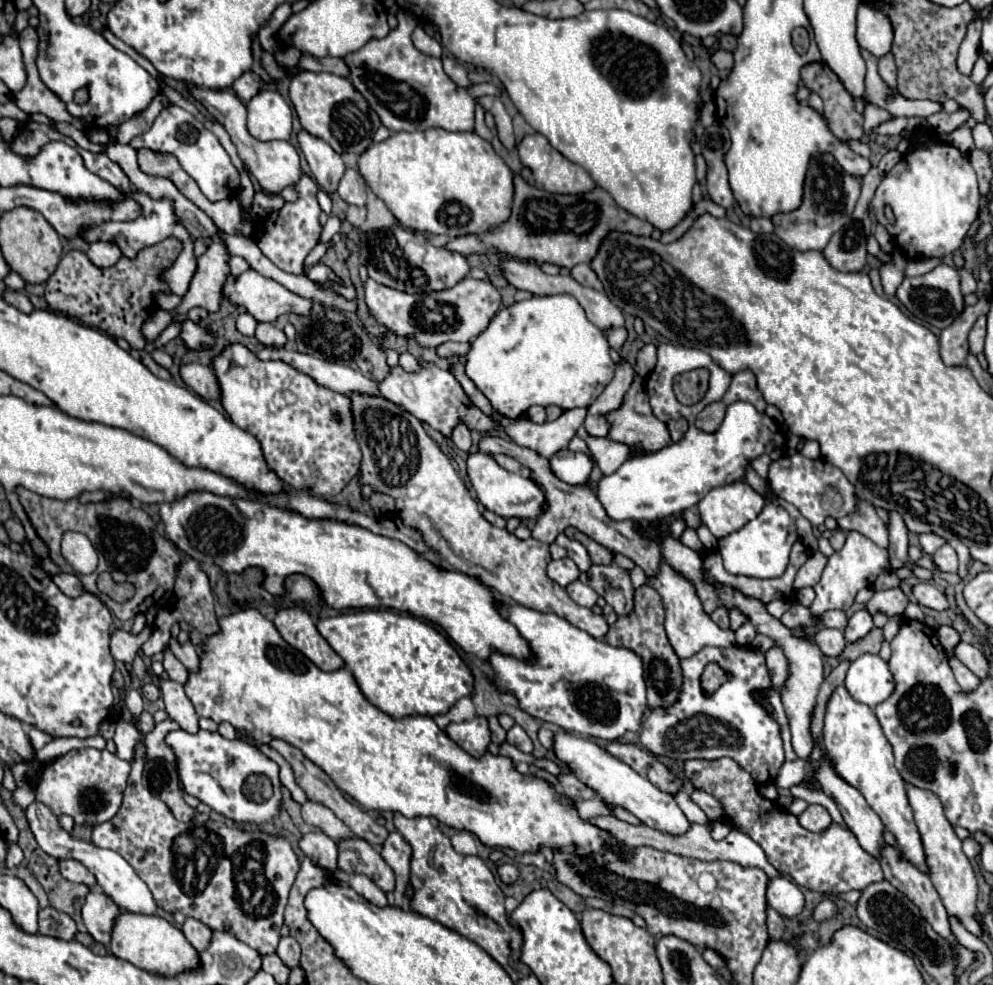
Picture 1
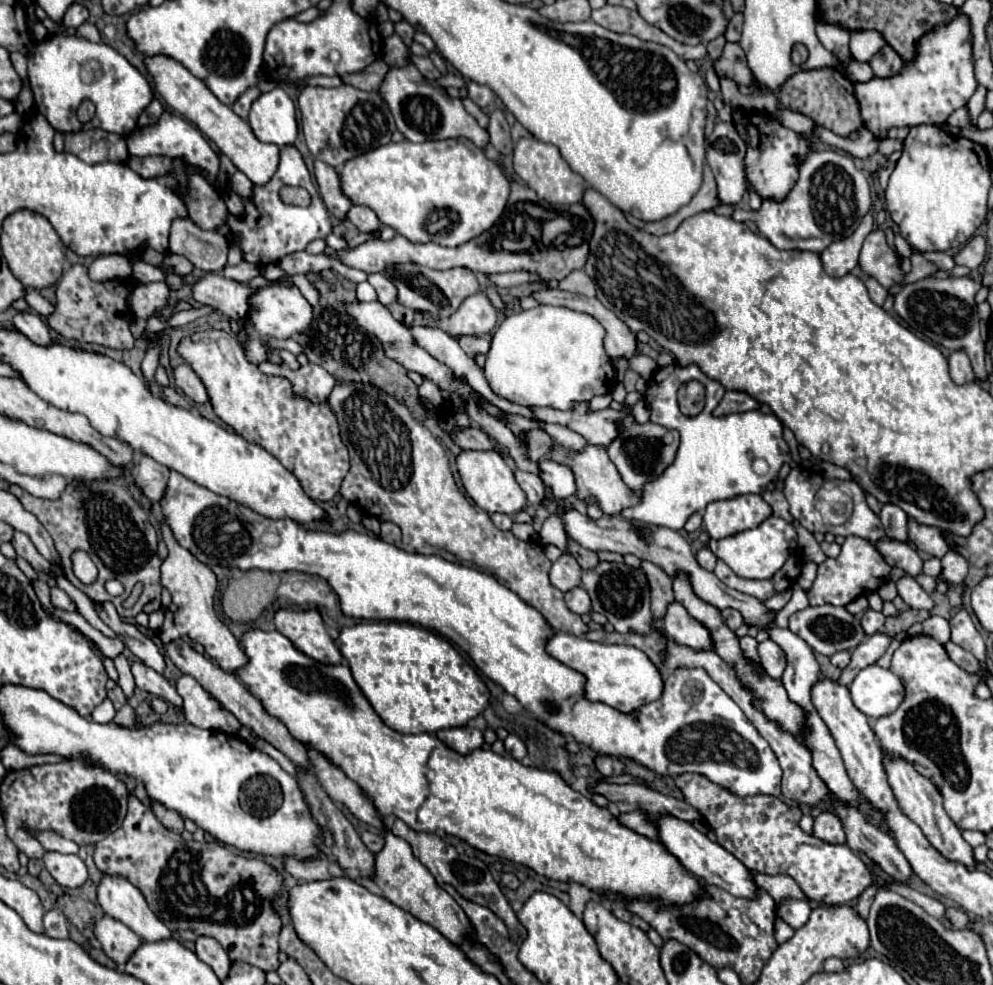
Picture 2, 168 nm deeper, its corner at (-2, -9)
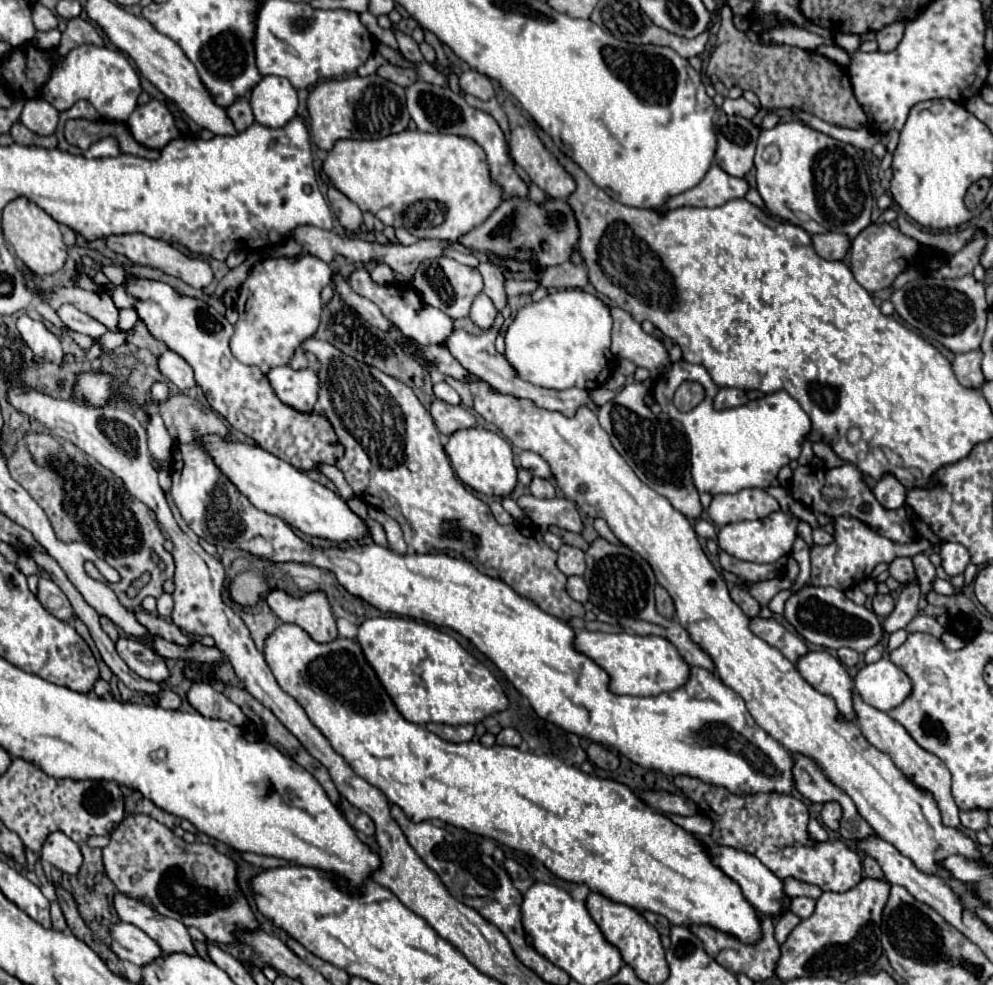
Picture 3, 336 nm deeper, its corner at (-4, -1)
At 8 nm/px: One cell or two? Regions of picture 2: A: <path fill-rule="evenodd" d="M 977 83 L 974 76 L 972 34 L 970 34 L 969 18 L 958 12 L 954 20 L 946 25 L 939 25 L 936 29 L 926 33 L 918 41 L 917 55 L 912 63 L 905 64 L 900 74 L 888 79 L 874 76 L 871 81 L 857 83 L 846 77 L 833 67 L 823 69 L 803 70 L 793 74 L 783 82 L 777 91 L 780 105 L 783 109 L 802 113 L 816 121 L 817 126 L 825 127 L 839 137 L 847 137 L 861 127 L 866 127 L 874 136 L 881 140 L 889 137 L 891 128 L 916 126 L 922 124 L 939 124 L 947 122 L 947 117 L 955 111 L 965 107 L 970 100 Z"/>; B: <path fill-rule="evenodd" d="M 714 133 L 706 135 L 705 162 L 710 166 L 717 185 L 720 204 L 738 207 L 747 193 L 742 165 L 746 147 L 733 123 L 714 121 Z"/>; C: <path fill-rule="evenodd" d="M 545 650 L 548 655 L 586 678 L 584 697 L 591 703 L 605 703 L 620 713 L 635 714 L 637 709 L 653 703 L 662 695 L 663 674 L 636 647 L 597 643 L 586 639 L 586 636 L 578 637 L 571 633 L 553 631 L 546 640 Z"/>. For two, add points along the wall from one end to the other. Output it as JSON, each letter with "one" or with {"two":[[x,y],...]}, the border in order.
{"A":{"two":[[854,82],[853,94],[857,101],[863,125]]},"B":"one","C":"one"}

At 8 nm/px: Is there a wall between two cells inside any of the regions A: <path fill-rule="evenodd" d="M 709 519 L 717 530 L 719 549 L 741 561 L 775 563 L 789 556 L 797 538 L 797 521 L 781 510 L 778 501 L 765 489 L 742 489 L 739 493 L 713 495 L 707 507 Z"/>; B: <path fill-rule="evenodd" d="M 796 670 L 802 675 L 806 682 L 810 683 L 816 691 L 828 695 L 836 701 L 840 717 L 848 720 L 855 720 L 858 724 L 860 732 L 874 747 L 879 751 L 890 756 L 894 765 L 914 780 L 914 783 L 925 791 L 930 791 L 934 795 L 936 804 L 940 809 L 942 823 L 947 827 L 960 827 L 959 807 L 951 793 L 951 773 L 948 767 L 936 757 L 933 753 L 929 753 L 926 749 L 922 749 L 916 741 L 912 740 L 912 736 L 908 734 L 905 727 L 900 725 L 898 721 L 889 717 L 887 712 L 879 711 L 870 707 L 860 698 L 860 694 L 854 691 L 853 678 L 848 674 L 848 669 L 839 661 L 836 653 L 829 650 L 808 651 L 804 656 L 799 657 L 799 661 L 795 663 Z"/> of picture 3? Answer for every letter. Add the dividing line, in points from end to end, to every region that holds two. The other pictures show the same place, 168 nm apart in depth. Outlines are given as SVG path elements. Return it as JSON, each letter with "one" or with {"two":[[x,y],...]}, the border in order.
{"A":{"two":[[780,510],[778,509],[761,518],[739,520],[718,527]]},"B":{"two":[[854,691],[851,694],[851,706],[855,719]]}}

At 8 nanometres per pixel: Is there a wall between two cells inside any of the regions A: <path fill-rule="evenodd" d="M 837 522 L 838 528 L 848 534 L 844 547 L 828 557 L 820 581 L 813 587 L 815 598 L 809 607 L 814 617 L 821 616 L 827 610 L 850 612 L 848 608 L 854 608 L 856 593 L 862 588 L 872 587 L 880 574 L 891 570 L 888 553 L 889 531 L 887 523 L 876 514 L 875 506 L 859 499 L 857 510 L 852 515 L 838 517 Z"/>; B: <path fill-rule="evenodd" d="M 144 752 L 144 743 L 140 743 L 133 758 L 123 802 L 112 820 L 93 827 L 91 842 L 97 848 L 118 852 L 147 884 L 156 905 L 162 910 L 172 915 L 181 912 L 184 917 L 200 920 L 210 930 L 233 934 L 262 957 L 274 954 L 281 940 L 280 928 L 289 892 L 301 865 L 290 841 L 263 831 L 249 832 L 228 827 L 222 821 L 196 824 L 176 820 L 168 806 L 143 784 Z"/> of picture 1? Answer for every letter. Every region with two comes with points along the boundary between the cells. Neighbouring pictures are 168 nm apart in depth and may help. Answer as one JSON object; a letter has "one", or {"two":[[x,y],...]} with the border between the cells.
{"A":{"two":[[848,532],[850,530],[859,531],[877,545],[887,549]]},"B":"one"}

